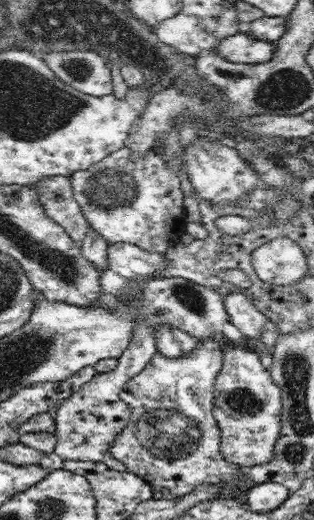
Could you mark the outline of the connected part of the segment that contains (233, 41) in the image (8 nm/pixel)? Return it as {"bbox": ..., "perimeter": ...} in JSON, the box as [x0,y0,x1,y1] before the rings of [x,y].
{"bbox":[215,30,275,64],"perimeter":[[[246,30],[220,38],[215,48],[227,61],[242,64],[264,64],[275,53],[273,42],[255,39]]]}

